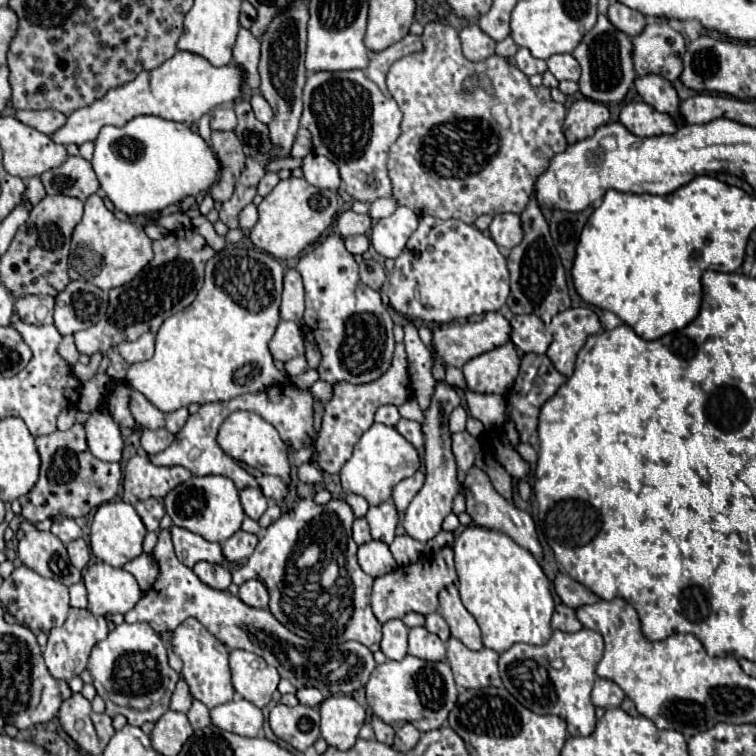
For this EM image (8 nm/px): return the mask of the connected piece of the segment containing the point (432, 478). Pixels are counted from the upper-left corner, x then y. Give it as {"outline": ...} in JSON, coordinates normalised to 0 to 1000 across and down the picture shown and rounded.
{"outline":[[[581,505],[575,524],[570,529],[567,542],[562,545],[562,561],[560,561],[560,574],[562,574],[562,616],[565,616],[565,635],[560,646],[552,651],[552,656],[544,661],[541,672],[536,675],[533,696],[544,712],[552,712],[557,717],[565,717],[575,712],[583,704],[583,693],[591,680],[599,675],[599,659],[607,651],[607,638],[604,638],[604,616],[602,616],[602,603],[597,598],[597,571],[591,566],[591,553],[599,540],[610,534],[604,519],[589,508]]]}

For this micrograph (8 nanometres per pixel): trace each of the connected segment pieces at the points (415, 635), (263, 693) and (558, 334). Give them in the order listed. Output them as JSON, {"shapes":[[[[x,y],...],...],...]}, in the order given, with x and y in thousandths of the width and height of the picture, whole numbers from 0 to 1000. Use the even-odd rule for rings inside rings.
{"shapes":[[[[544,831],[541,833],[541,865],[567,876],[583,876],[591,868],[589,852],[575,841],[567,839],[562,831]]],[[[306,860],[303,881],[308,892],[308,910],[337,934],[348,937],[358,929],[369,905],[369,889],[356,881],[345,868],[327,860]]],[[[771,405],[739,413],[729,429],[734,442],[724,463],[724,471],[729,474],[731,484],[745,497],[753,500],[761,487],[763,466],[774,455],[776,444],[790,442],[795,437],[795,429],[790,415],[782,407],[771,407]]]]}

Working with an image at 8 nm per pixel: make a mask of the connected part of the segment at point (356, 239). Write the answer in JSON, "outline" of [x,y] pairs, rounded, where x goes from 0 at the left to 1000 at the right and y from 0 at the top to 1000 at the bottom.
{"outline":[[[467,312],[467,315],[456,317],[456,325],[464,336],[480,336],[488,328],[488,317],[485,317],[485,312]]]}

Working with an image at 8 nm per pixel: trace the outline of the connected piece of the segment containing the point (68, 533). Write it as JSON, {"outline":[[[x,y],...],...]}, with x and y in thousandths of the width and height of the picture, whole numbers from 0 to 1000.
{"outline":[[[75,685],[67,696],[67,704],[83,717],[83,720],[91,720],[94,714],[102,714],[107,712],[107,698],[102,696],[102,690],[97,685]]]}

